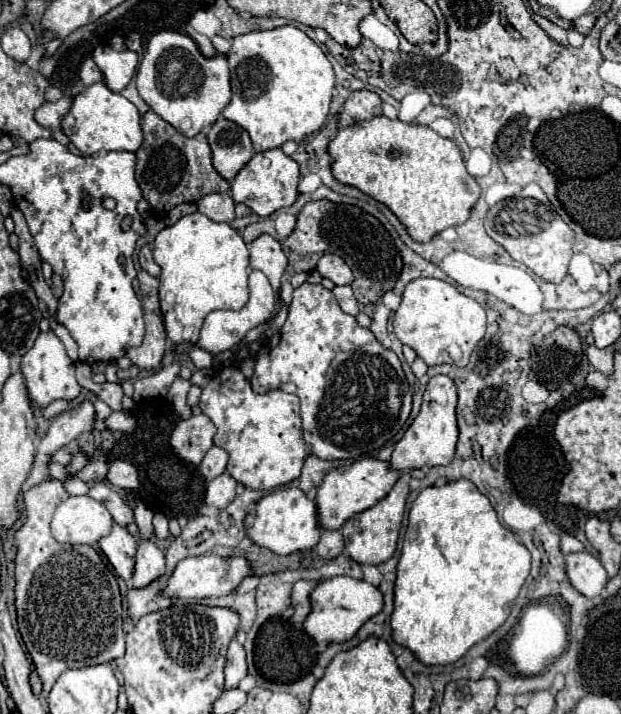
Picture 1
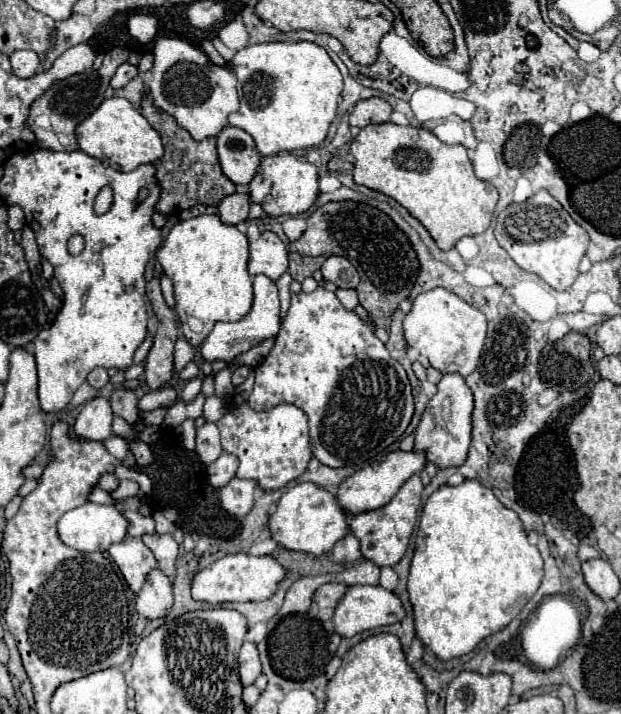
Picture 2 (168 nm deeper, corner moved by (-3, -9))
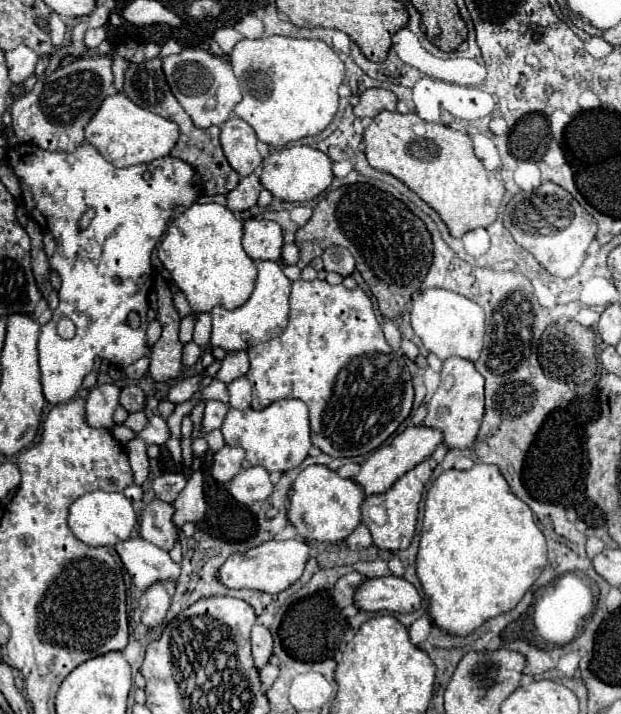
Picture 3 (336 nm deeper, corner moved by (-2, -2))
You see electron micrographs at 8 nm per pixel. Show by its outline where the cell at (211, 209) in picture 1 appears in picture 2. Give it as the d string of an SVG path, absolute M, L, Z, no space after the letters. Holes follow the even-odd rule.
M231 194L219 202L219 218L223 224L235 226L247 220L249 214L249 194Z

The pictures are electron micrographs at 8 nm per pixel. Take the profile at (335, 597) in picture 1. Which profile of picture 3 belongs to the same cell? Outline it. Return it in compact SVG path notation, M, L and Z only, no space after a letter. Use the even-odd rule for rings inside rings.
M386 575L366 579L366 583L356 591L356 605L364 611L412 613L420 609L422 597L404 577Z

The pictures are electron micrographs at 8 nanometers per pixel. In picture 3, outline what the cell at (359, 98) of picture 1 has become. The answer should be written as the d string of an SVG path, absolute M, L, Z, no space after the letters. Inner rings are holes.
M368 89L358 97L358 105L354 107L354 115L364 117L376 117L382 111L396 111L398 97L388 89Z

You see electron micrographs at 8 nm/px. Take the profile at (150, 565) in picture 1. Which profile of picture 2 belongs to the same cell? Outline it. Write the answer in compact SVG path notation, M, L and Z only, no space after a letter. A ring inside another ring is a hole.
M155 568L147 574L141 592L137 594L137 612L151 618L161 618L173 604L171 580L165 576L161 568Z

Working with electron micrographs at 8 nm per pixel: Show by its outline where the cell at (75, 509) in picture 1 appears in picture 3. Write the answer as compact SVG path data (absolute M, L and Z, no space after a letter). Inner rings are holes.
M92 491L86 493L82 497L78 497L72 507L70 507L70 515L68 515L68 525L72 529L72 533L86 545L90 547L114 547L118 541L124 541L130 537L130 533L134 531L138 523L138 517L134 513L132 501L126 499L122 493L118 491Z

